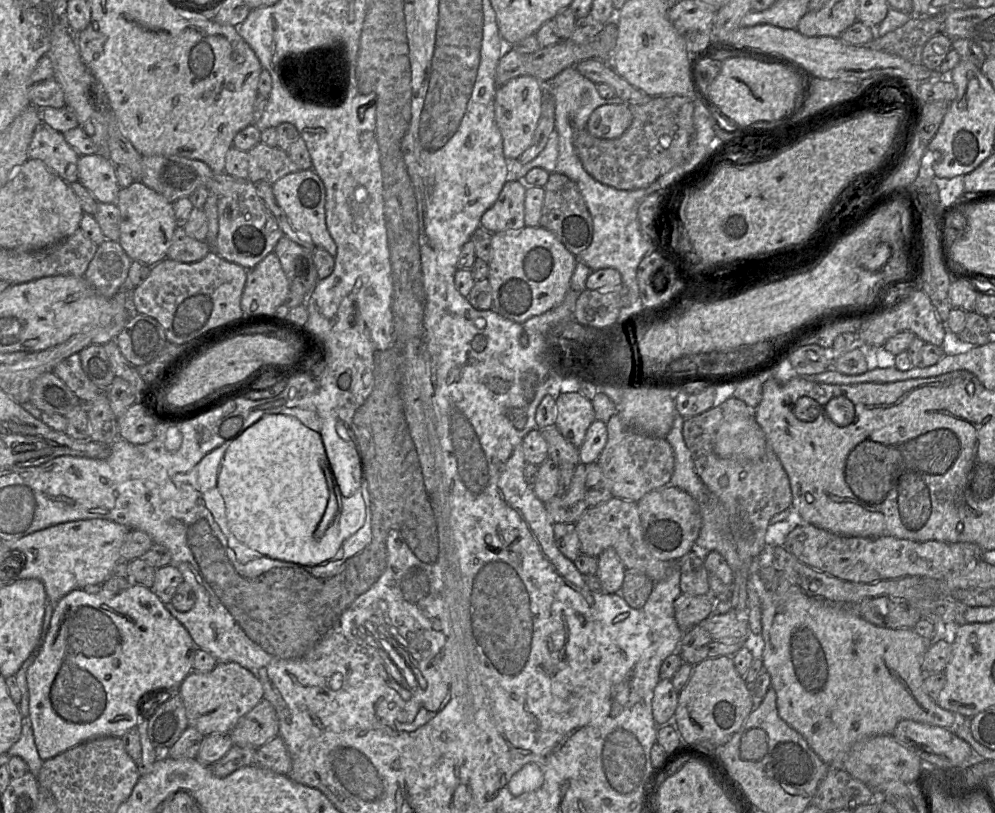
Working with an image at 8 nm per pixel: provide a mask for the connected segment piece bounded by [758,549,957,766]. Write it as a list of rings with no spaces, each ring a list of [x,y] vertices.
[[[767,551],[759,554],[758,574],[763,582],[759,597],[763,652],[761,662],[776,693],[780,718],[806,740],[810,748],[829,766],[840,766],[859,741],[878,735],[891,735],[902,720],[912,720],[954,729],[956,713],[940,707],[924,688],[922,663],[929,640],[913,629],[876,626],[860,616],[822,598],[807,595],[788,576],[775,570]]]

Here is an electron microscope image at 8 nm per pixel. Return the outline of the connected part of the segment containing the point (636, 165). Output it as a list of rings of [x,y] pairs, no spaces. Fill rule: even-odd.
[[[658,96],[644,104],[628,104],[632,121],[617,138],[598,138],[586,128],[576,131],[573,145],[584,169],[598,182],[619,190],[649,186],[688,157],[695,131],[694,99],[693,96]]]

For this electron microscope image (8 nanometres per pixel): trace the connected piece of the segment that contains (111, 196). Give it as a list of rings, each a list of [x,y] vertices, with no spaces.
[[[100,154],[80,155],[77,163],[78,181],[97,202],[115,203],[120,191],[115,165]]]

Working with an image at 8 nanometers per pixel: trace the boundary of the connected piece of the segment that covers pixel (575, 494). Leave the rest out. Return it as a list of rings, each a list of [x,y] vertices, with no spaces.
[[[576,465],[569,489],[564,495],[555,495],[549,501],[543,502],[554,523],[576,524],[588,508],[585,500],[586,465]]]

